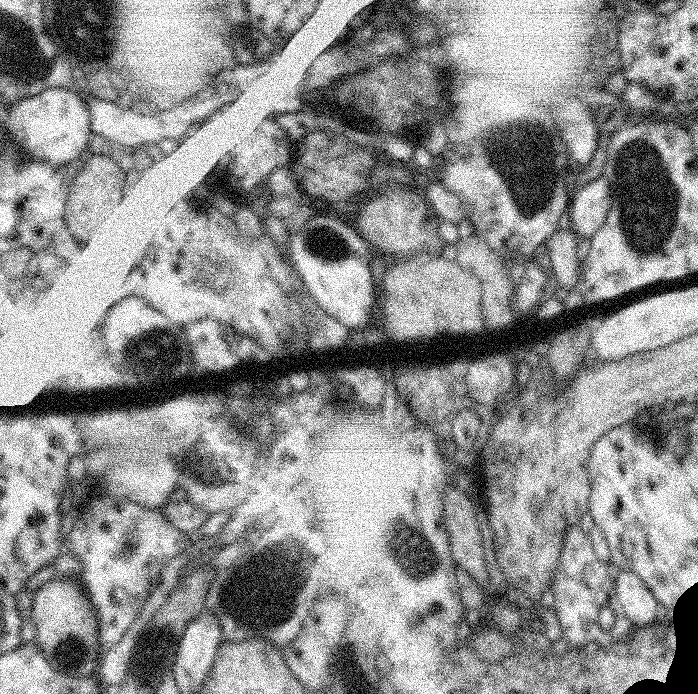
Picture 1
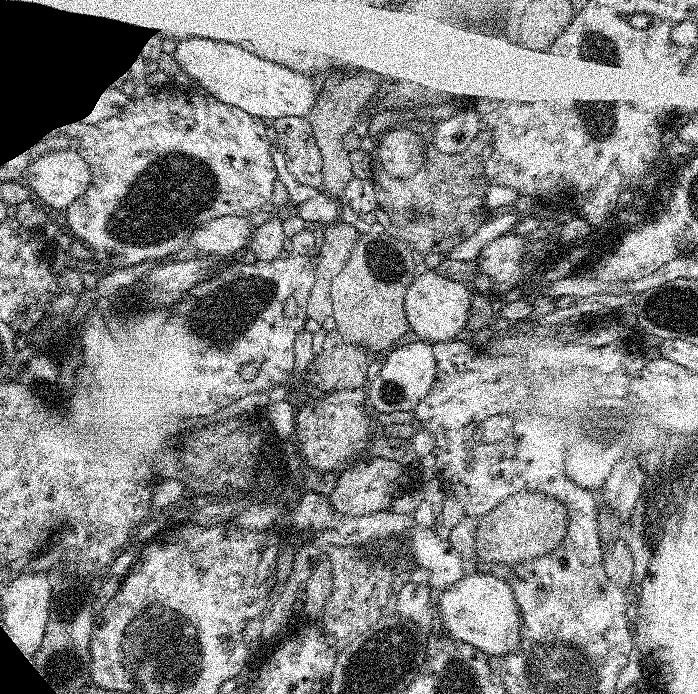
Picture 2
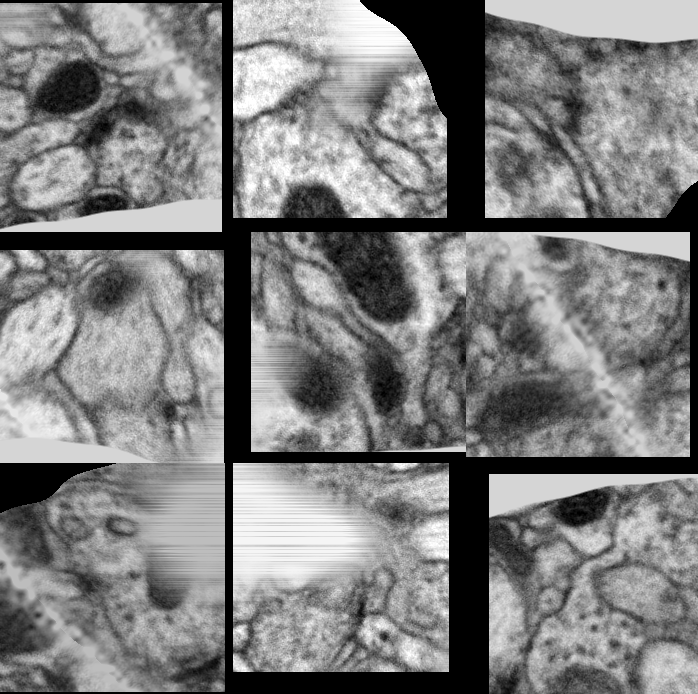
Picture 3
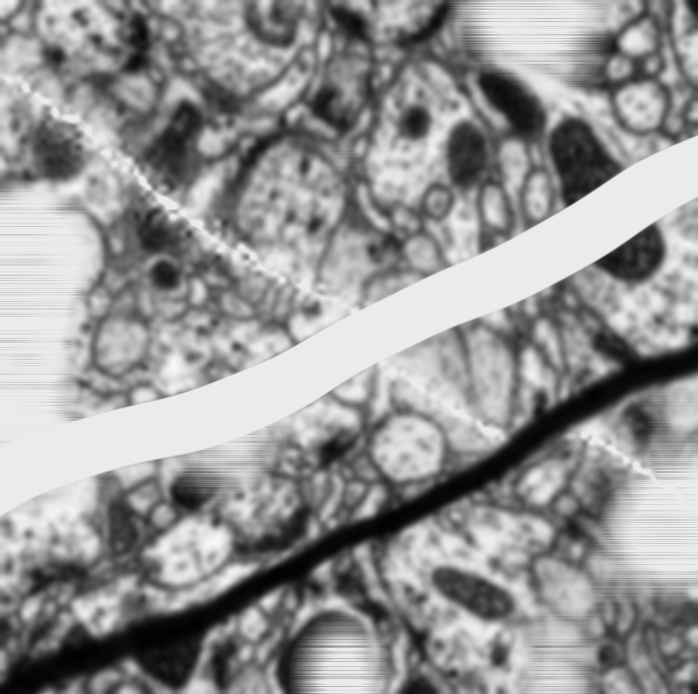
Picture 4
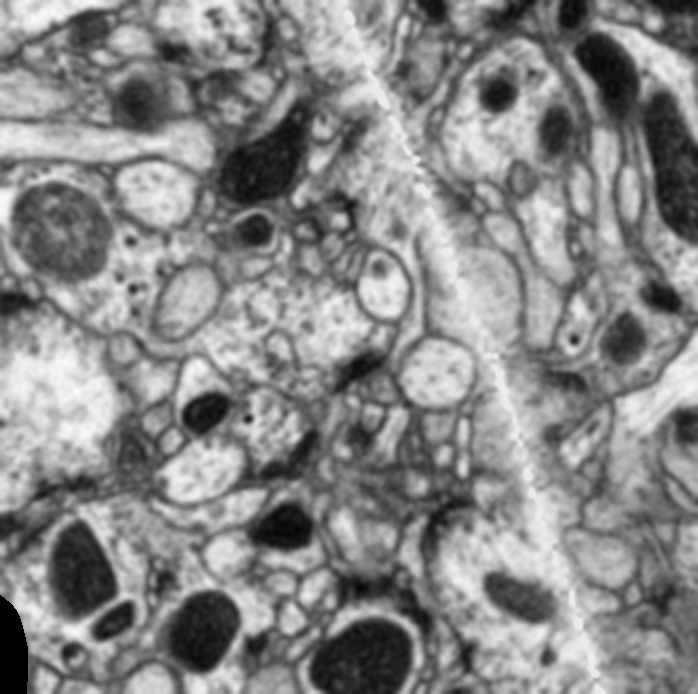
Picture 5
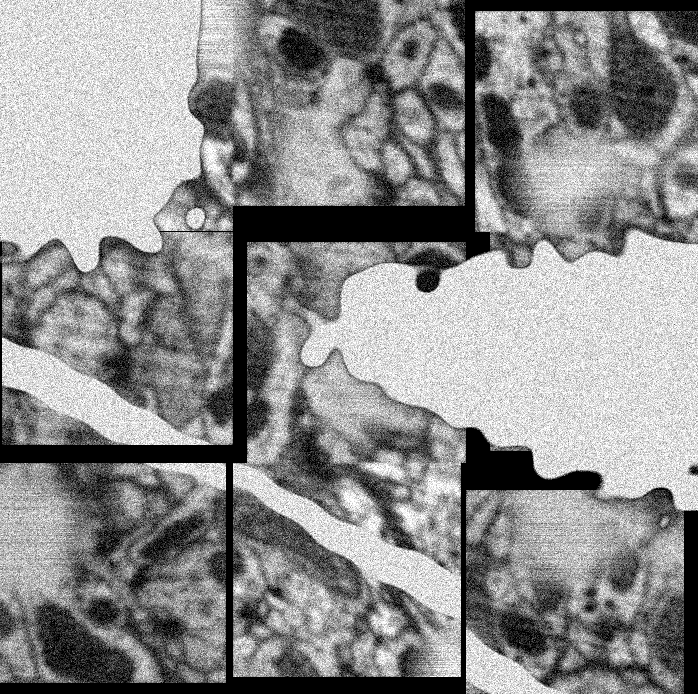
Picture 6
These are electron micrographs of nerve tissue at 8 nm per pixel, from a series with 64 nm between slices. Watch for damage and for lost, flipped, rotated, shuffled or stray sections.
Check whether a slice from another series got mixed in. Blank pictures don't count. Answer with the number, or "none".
6

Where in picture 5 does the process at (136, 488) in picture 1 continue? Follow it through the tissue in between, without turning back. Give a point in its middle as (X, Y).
(231, 554)

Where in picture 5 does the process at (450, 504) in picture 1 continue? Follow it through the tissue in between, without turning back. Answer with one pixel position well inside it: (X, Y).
(609, 561)

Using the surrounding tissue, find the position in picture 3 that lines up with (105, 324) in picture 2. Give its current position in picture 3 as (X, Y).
(405, 408)

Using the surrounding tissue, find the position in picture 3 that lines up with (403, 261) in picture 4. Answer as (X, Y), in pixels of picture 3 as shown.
(160, 387)

